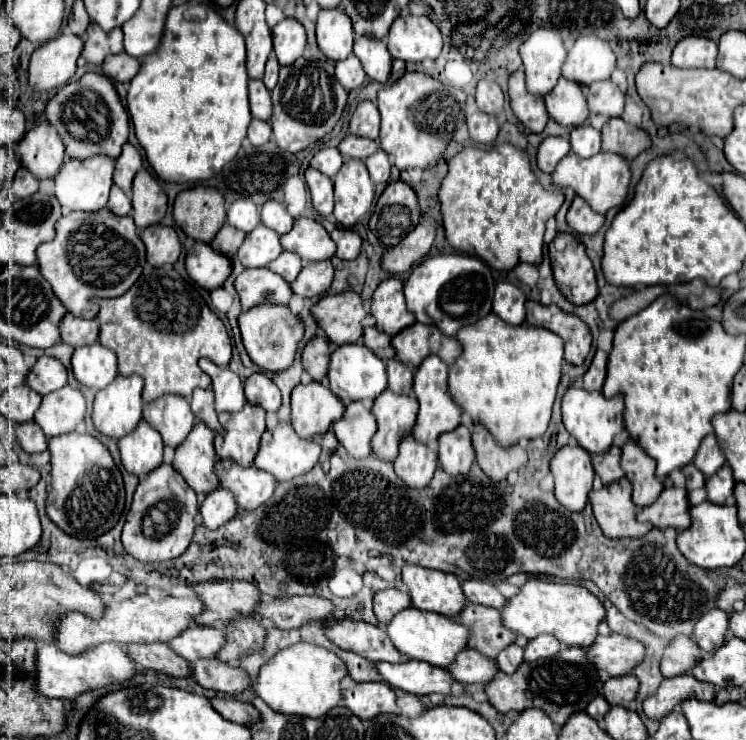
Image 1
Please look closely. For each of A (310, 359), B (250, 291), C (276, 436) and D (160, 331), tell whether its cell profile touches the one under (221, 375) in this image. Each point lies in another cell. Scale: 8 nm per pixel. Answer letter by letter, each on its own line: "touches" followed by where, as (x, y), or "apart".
A: apart
B: apart
C: apart
D: touches (205, 372)

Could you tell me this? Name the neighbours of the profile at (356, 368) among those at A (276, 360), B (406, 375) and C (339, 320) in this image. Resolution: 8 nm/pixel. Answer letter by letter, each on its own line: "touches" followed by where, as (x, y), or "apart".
A: apart
B: touches (387, 374)
C: touches (347, 343)

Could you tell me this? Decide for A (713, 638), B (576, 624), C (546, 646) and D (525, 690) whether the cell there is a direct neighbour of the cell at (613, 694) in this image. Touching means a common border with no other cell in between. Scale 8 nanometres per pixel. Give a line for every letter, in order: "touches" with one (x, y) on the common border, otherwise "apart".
A: apart
B: apart
C: apart
D: touches (601, 687)

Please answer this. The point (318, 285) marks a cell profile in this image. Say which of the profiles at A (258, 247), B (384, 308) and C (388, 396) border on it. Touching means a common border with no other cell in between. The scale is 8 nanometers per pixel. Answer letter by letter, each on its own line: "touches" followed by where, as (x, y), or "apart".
A: apart
B: apart
C: apart

